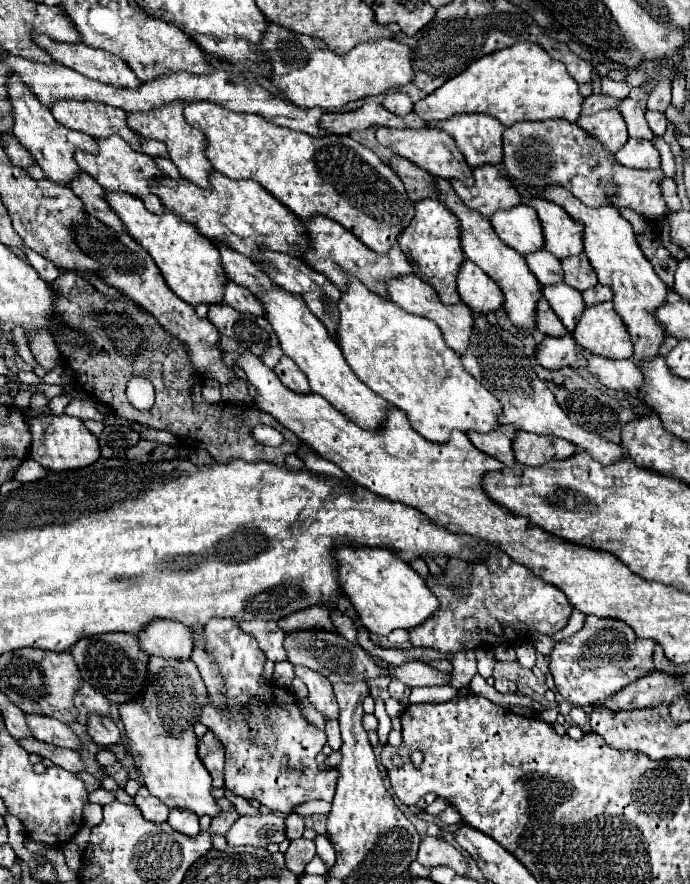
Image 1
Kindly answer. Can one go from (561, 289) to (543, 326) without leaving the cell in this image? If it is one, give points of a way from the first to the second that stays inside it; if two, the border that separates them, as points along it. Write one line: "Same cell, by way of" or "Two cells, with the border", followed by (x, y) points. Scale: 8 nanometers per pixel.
Two cells, with the border (542, 297), (547, 299), (547, 302), (550, 304), (553, 312), (559, 317), (563, 326), (567, 327), (568, 333)

